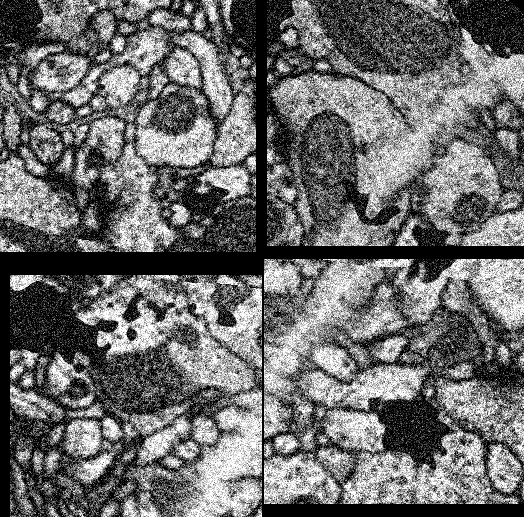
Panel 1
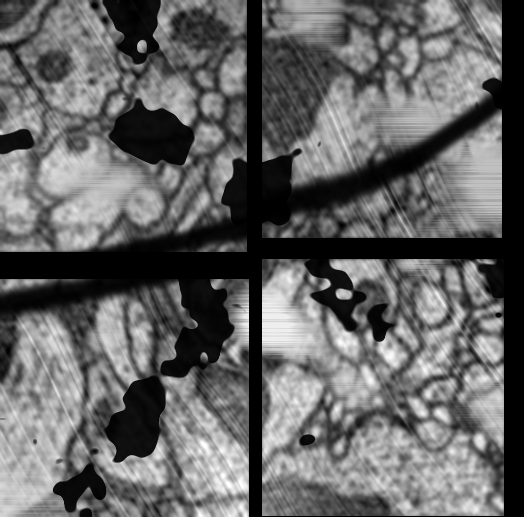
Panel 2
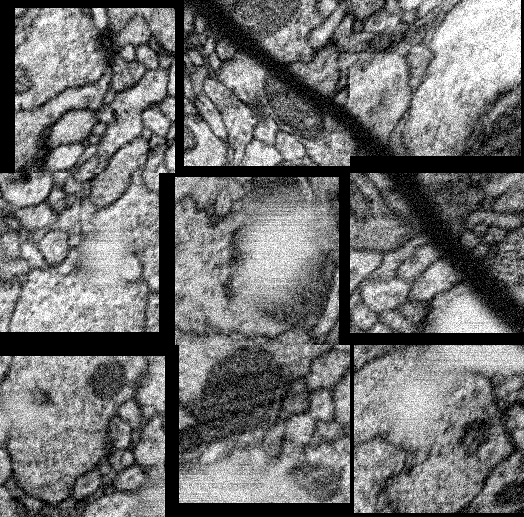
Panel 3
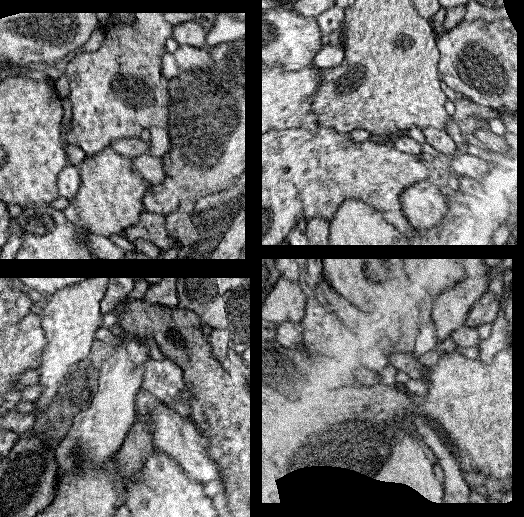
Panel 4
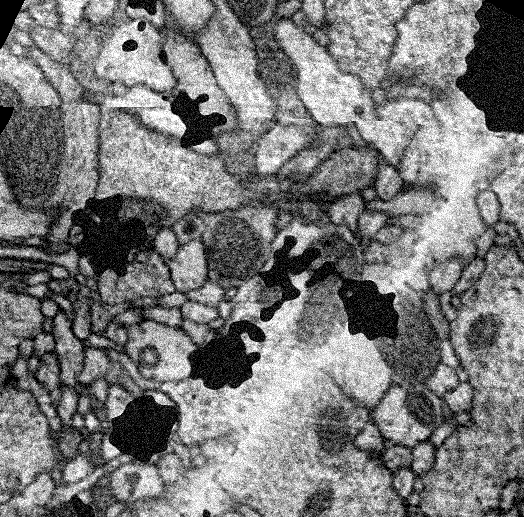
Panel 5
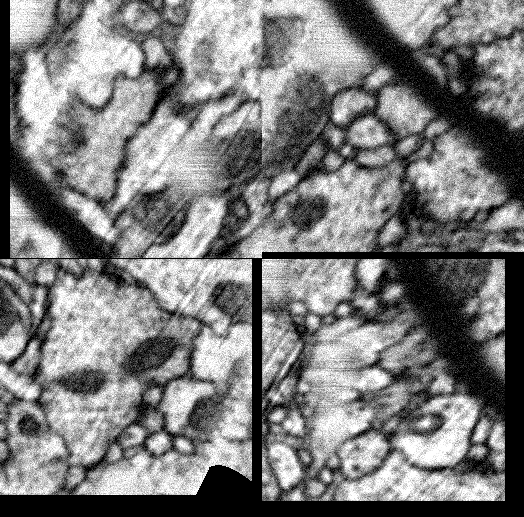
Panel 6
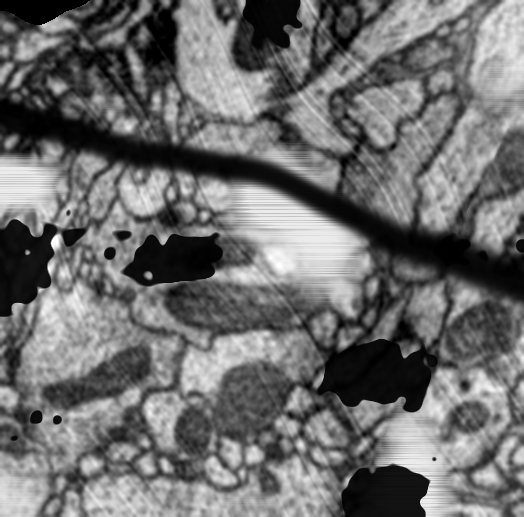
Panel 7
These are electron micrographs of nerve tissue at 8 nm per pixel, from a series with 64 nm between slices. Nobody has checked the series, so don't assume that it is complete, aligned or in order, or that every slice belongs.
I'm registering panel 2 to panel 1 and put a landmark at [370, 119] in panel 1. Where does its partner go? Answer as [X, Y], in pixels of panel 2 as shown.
[242, 470]

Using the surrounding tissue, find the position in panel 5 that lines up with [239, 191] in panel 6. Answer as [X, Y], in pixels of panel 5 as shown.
[279, 1]

